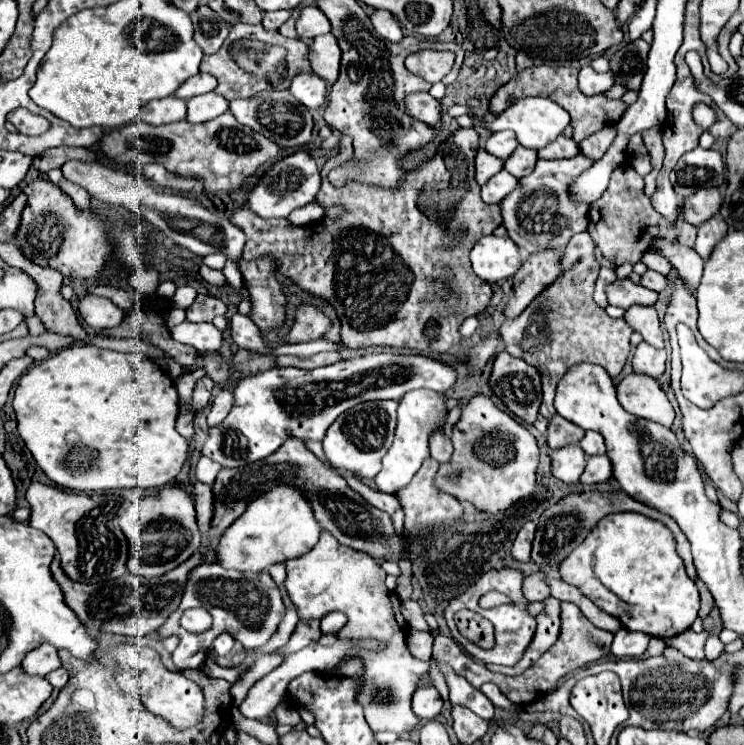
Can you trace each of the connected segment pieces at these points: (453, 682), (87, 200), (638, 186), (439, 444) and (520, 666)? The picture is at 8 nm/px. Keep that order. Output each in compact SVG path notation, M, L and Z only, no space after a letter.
M439 663L439 669L445 675L445 681L447 681L449 691L451 691L449 693L451 705L461 705L465 709L471 709L479 717L493 721L495 707L493 707L493 703L489 703L489 699L479 689L475 689L471 683L467 683L465 677L459 677L449 665Z
M61 181L59 183L59 187L73 199L73 203L77 205L77 209L81 209L81 211L85 211L85 209L89 209L89 205L91 205L91 195L83 189L83 187L79 187L79 185L73 185L73 183L69 183L69 181Z
M627 157L627 163L613 169L609 187L603 191L603 195L597 201L593 201L593 205L589 209L587 233L591 235L595 245L601 249L603 257L609 259L611 265L615 265L615 267L619 267L625 261L631 265L639 263L641 257L653 247L655 239L665 239L669 243L685 245L685 247L695 245L697 227L683 219L683 213L681 213L683 199L679 199L679 205L677 205L679 217L675 223L671 223L653 209L653 205L647 199L643 189L645 189L645 181L641 175L637 175L637 171L631 167L631 159Z
M441 431L441 435L437 435L437 439L433 439L431 443L431 457L437 459L439 463L449 463L451 453L453 453L453 445L447 439L447 435Z
M549 597L545 601L545 611L541 615L537 615L537 631L533 637L533 643L529 645L529 651L525 651L521 663L517 663L517 667L497 666L487 664L486 667L495 673L504 675L521 675L525 669L529 669L559 637L559 629L561 629L561 601L555 597Z

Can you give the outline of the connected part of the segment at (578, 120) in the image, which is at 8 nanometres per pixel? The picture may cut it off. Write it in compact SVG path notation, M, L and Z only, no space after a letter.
M542 64L539 66L532 66L529 69L523 69L515 79L511 79L505 87L501 87L501 91L497 91L497 95L493 95L491 99L491 111L493 113L501 113L505 111L505 107L509 107L515 99L521 97L549 97L555 103L559 103L561 107L565 107L571 115L571 123L575 127L573 137L575 139L585 139L589 135L593 135L595 131L599 131L601 127L605 127L607 123L617 123L621 119L621 115L625 113L627 105L621 99L609 99L603 93L599 95L583 95L577 87L577 73L571 66L554 66L551 64Z

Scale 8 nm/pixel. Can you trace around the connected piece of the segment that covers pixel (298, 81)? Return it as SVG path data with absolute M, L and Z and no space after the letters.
M295 75L289 91L311 111L327 105L327 83L319 75Z

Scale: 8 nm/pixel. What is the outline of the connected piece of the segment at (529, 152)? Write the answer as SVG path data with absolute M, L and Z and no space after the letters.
M517 147L515 153L505 161L505 169L517 179L529 175L537 163L537 151L527 147Z

